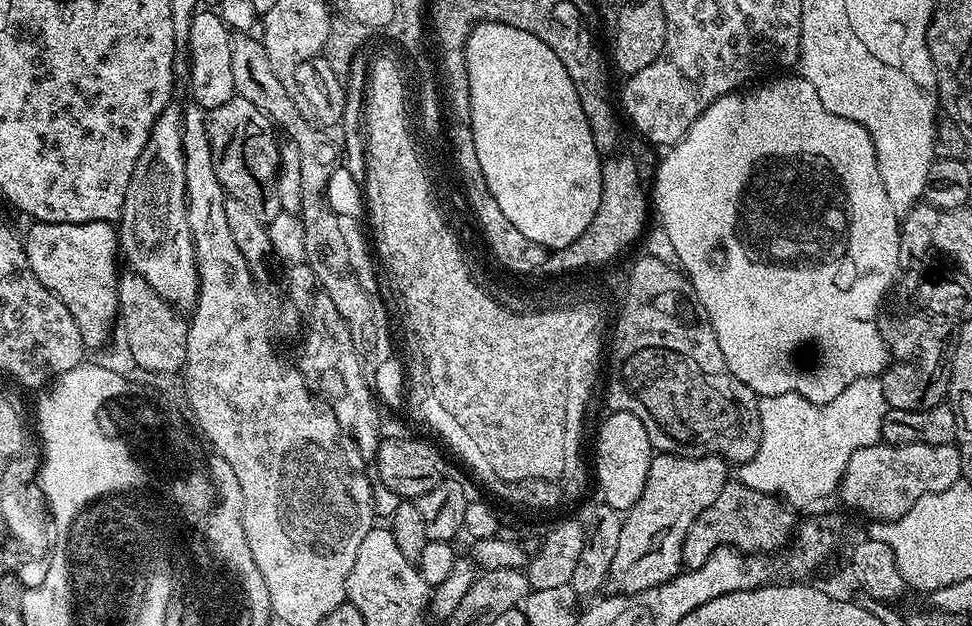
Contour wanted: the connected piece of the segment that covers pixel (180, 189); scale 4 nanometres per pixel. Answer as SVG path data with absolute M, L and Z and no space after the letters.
M170 102L162 110L162 114L154 122L150 130L150 138L138 154L138 162L134 166L134 174L130 178L130 186L126 190L124 208L120 211L118 221L118 248L128 259L127 267L137 272L157 294L177 309L191 309L196 297L200 294L200 274L196 270L196 251L190 234L188 221L188 199L184 189L186 166L182 150L182 115L181 105Z

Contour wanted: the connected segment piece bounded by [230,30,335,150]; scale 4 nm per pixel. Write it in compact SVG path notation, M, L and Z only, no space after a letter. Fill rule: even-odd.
M232 32L230 42L230 54L232 55L232 71L234 73L234 90L236 96L248 100L256 106L264 115L268 116L277 129L282 128L289 136L289 141L296 145L298 150L302 148L331 148L335 143L326 136L322 136L310 123L306 116L301 114L298 104L291 101L290 94L282 87L282 81L274 78L274 70L270 66L270 58L266 55L263 43L256 40L248 32Z

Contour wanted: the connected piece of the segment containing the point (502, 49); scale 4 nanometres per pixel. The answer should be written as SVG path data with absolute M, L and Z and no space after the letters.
M482 20L470 29L466 37L469 45L476 44L476 64L474 60L474 100L478 105L478 115L472 126L472 137L474 138L474 150L478 150L478 162L482 165L482 174L486 178L486 186L490 186L490 194L494 202L498 202L498 210L506 216L507 221L524 234L530 242L538 243L544 249L555 250L570 246L590 226L594 214L598 210L598 202L602 198L602 186L600 184L600 172L596 172L596 152L592 152L592 140L588 140L588 128L584 128L586 116L582 110L582 102L578 102L578 90L574 90L574 82L570 82L570 74L566 74L566 66L558 62L558 54L550 50L540 40L539 35L532 36L527 27L515 22L509 22L504 32L500 32L502 26L500 20Z

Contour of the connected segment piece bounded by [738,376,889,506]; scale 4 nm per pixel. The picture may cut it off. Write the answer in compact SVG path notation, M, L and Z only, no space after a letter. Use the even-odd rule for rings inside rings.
M871 376L850 382L842 394L825 404L810 402L797 392L761 396L759 402L760 445L752 460L739 465L738 479L750 490L779 496L792 506L833 495L850 454L881 443L882 418L889 410L882 386Z

